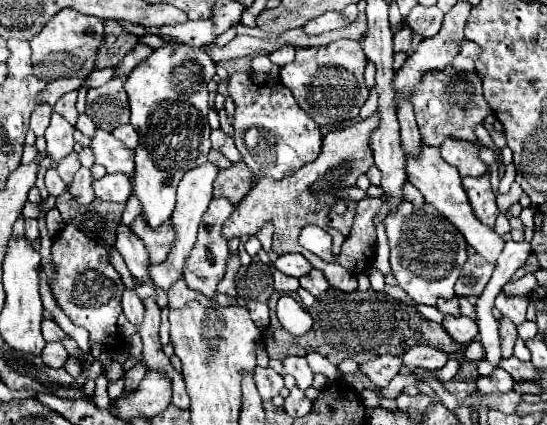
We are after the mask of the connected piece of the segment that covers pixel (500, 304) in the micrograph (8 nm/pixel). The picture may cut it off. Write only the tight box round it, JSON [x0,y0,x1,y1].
[495,293,529,325]

